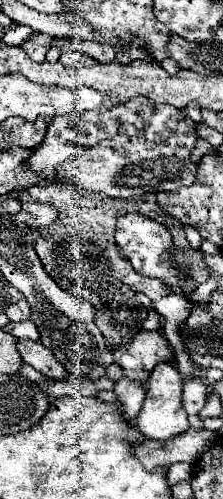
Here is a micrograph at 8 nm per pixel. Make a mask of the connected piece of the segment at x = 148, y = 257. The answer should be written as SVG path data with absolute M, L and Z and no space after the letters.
M126 213L126 215L118 217L116 243L124 249L128 261L132 263L136 273L140 273L144 277L160 279L164 285L170 287L172 293L190 299L190 293L182 289L184 281L190 277L190 271L186 267L178 265L176 253L174 253L176 245L174 245L174 239L170 235L170 229L164 223L160 223L156 219L150 219L146 215L140 215L140 213Z

